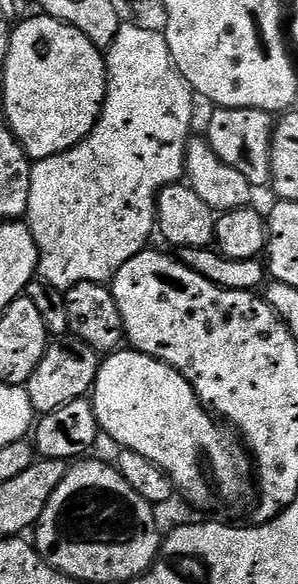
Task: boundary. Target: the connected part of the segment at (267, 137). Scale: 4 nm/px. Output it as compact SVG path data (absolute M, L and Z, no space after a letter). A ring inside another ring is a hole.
M217 108L214 116L209 120L209 133L207 139L211 150L227 162L247 182L252 184L254 189L268 189L273 178L273 167L271 166L271 154L273 153L273 130L275 120L272 115L263 110L254 108Z

